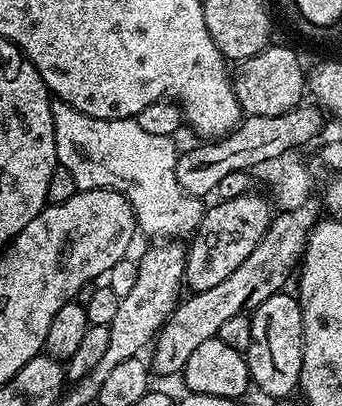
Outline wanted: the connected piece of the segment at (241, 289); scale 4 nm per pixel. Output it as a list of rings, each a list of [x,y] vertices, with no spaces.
[[[311,196],[294,211],[279,211],[268,226],[266,235],[258,242],[258,246],[242,260],[238,268],[234,268],[222,284],[189,293],[177,305],[176,311],[164,321],[164,326],[151,343],[151,373],[161,374],[164,378],[170,377],[171,374],[179,375],[184,369],[186,360],[190,360],[190,355],[205,340],[219,335],[224,321],[245,313],[249,308],[258,307],[262,304],[262,300],[281,293],[287,287],[285,284],[291,274],[293,277],[299,267],[309,232],[320,220],[320,210],[322,214],[321,201]]]

